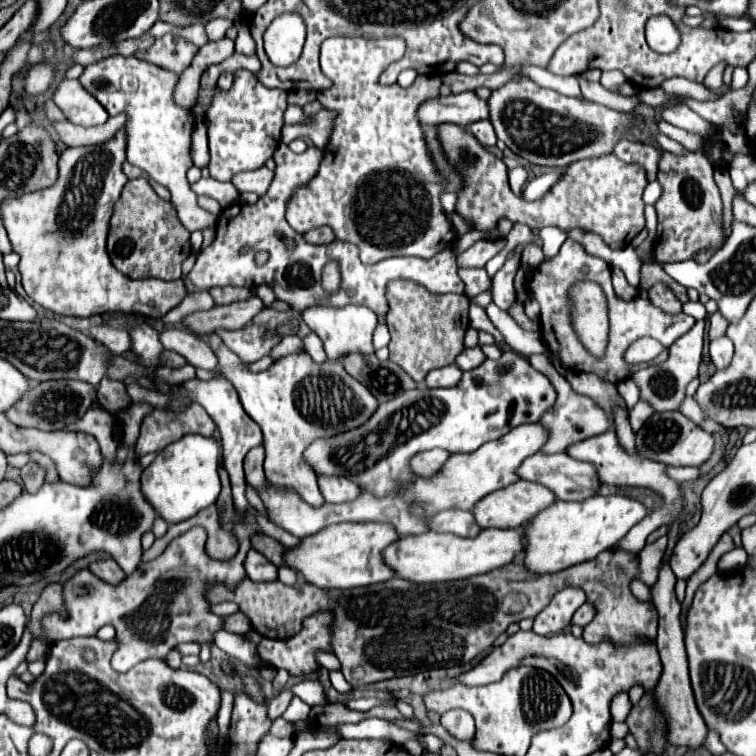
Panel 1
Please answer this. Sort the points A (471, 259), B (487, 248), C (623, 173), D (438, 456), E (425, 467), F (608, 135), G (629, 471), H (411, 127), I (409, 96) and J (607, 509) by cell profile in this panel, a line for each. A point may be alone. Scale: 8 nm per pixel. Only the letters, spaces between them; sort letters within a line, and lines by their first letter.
A B
C
D E
F
G
H I
J

